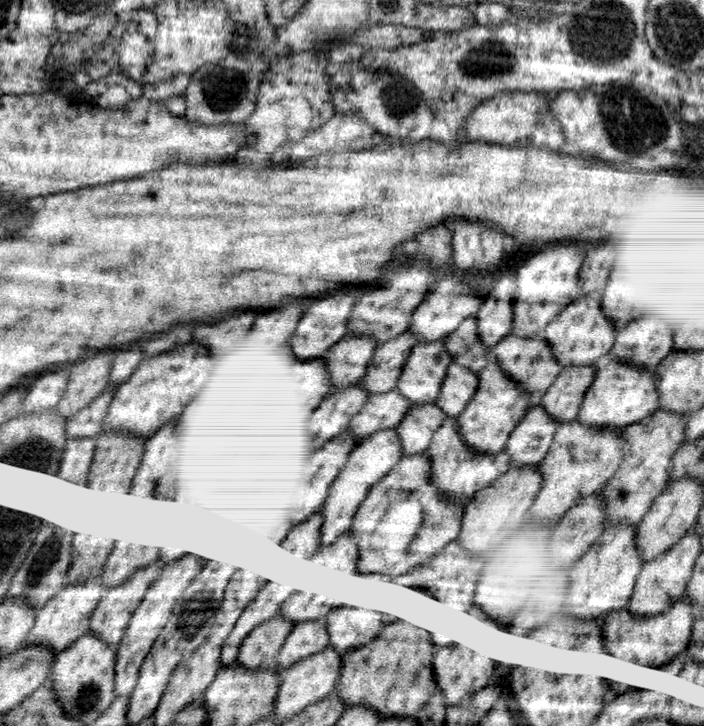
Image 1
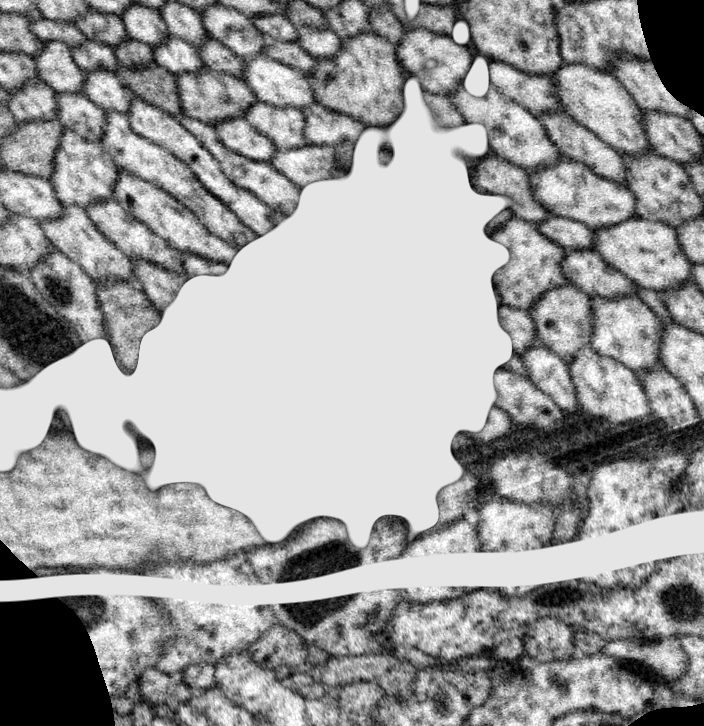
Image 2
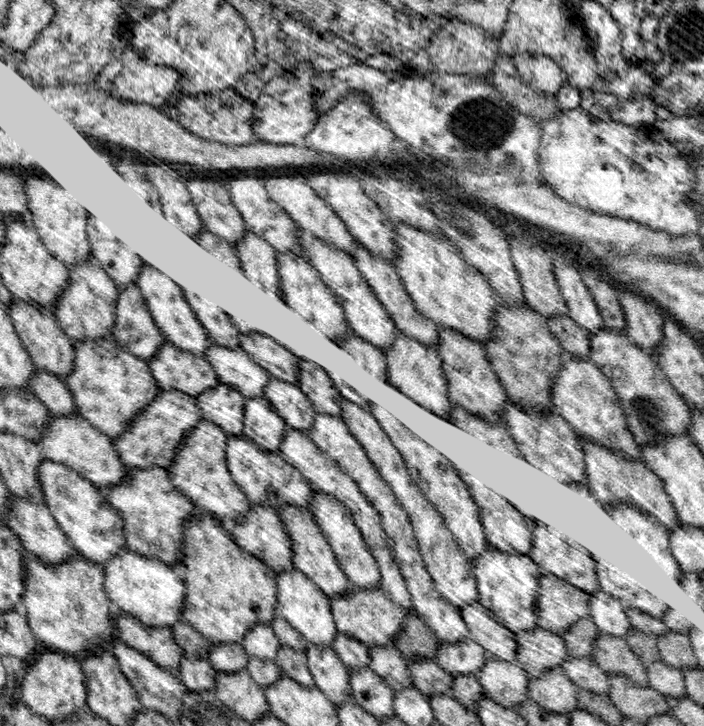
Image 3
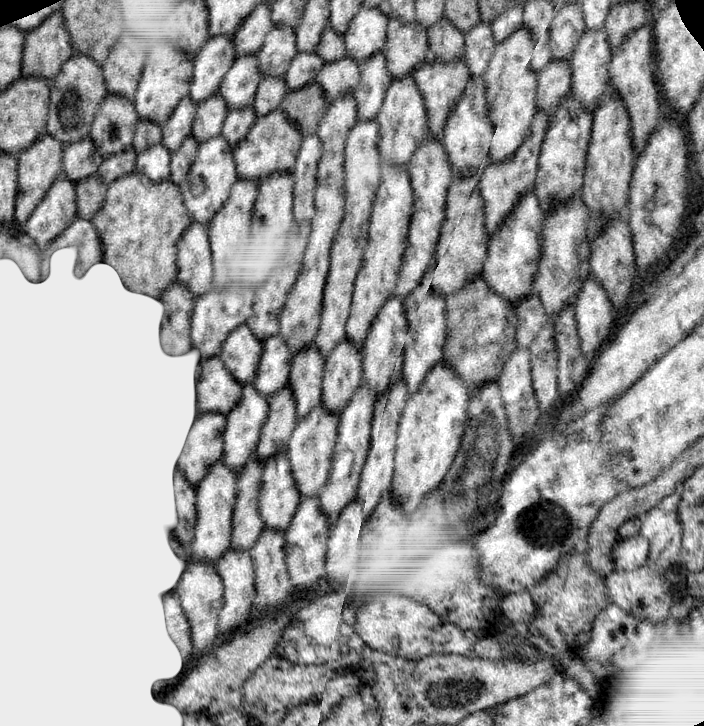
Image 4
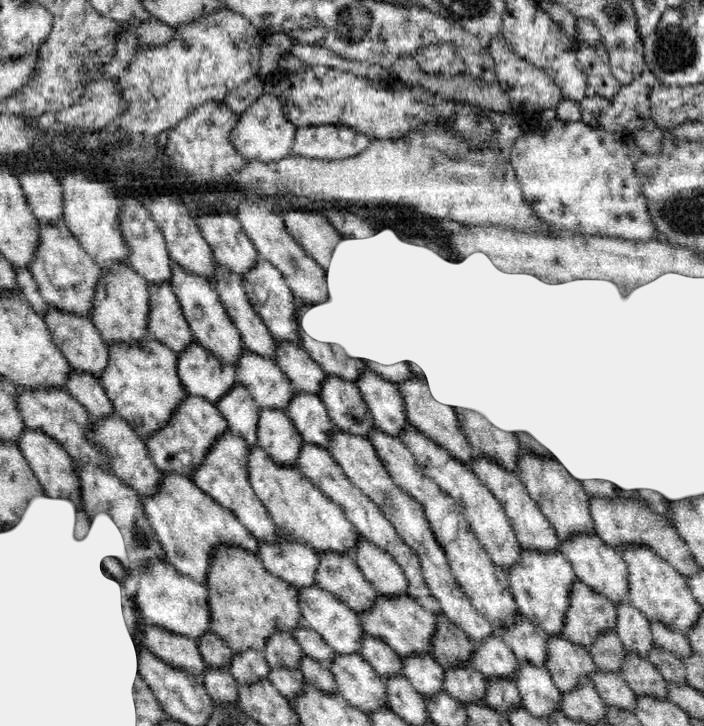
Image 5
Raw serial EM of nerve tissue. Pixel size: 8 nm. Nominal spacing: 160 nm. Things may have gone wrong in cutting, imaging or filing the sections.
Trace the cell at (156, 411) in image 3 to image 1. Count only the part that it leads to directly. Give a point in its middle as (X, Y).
(458, 471)

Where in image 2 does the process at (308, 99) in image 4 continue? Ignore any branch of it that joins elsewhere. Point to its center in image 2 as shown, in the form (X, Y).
(158, 87)

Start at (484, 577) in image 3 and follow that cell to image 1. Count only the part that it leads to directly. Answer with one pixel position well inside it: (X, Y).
(83, 675)

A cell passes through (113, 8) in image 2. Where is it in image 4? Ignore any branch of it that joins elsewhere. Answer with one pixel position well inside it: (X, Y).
(287, 12)

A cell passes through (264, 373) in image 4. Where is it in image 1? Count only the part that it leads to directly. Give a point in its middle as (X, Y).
(305, 493)

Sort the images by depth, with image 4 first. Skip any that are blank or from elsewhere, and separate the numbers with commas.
4, 3, 5, 2, 1

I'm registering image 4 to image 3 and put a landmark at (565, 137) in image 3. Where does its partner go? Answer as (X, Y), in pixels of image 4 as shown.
(618, 480)

